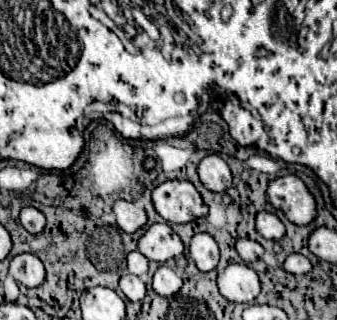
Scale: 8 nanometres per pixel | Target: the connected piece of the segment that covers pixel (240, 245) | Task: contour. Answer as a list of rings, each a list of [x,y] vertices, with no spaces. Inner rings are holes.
[[[238,240],[236,242],[236,250],[242,256],[244,262],[256,262],[264,256],[264,248],[262,244],[254,242],[254,240]]]

